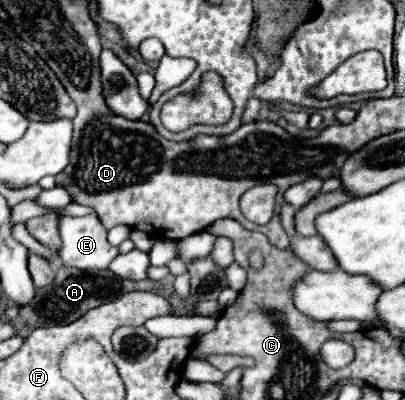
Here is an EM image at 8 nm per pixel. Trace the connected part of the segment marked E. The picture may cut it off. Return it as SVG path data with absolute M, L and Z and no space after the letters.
M87 214L81 218L59 216L59 238L59 256L65 266L103 270L109 268L119 254L119 248L109 244L107 230L97 214Z

